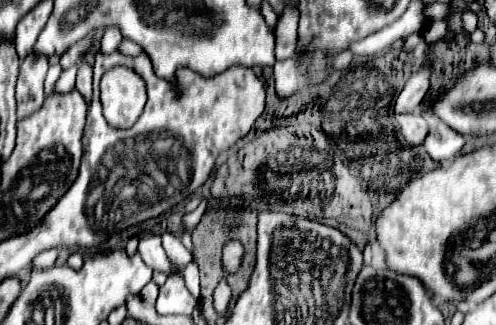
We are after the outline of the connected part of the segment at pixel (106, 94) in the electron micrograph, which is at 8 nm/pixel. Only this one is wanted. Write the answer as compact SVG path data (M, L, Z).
M113 68L101 80L103 116L113 128L131 128L143 112L143 80L127 68Z

